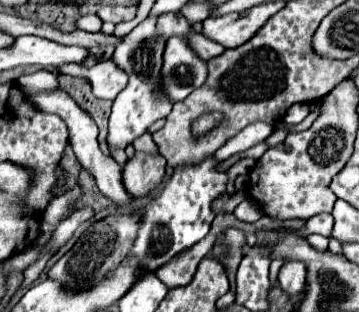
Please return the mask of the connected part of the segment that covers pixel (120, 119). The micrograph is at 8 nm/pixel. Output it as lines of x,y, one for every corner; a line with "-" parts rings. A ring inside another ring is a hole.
147,17
143,23
139,23
125,39
127,43
119,45
113,53
115,63
129,73
127,87
117,95
113,103
113,111
109,117
109,135
107,143
111,151
125,149
131,145
139,135
147,133
147,129
161,117
167,117
171,111
169,101
161,95
159,89
159,69
161,69
161,55
165,49
165,39
161,39
155,33
155,17
-
139,47
139,61
137,61
137,49

